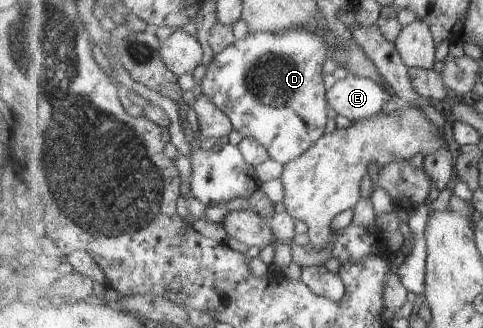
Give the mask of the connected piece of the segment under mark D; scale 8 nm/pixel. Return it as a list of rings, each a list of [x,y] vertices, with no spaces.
[[[292,27],[292,31],[284,31],[284,33],[275,33],[272,31],[249,31],[246,37],[231,43],[224,51],[215,54],[210,63],[206,66],[206,73],[199,81],[200,91],[202,95],[206,95],[208,99],[212,99],[212,103],[216,107],[220,107],[228,117],[232,120],[233,128],[241,135],[256,139],[258,143],[262,143],[268,150],[270,158],[286,165],[292,163],[292,159],[300,159],[302,153],[310,151],[312,147],[320,141],[320,138],[326,134],[326,125],[328,125],[328,107],[327,90],[324,87],[324,63],[327,62],[330,49],[328,49],[328,39],[324,39],[324,33],[320,31],[312,31],[312,27]]]

